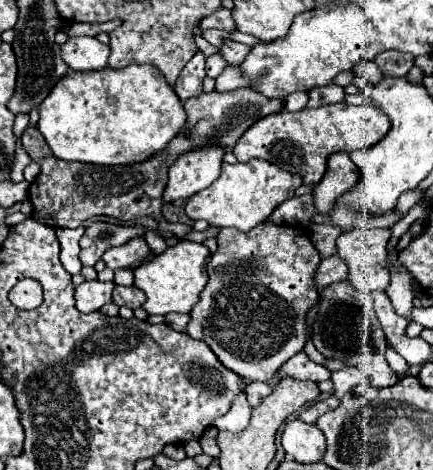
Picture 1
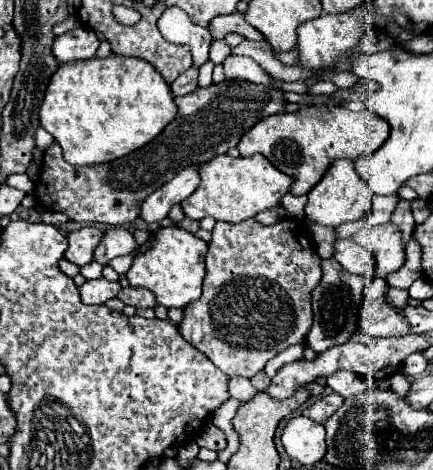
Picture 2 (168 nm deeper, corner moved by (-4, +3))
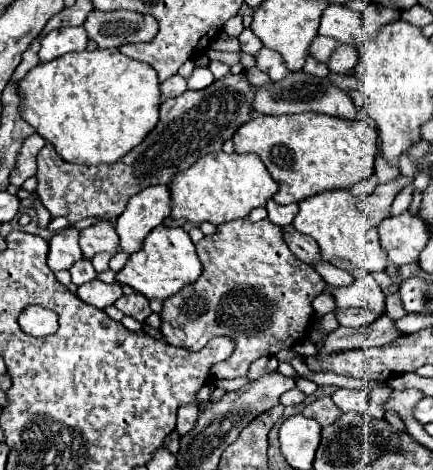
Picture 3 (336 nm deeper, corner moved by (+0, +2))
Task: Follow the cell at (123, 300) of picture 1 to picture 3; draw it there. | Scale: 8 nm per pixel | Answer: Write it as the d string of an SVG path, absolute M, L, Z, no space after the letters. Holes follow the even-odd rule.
M129 294L129 296L121 296L115 306L123 312L123 314L129 314L133 316L135 320L143 322L147 320L147 316L151 314L151 308L149 308L149 300L143 296L143 294Z

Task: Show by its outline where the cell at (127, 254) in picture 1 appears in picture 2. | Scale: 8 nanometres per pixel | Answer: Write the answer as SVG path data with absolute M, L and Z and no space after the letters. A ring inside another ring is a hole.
M115 227L115 229L107 229L99 241L99 245L95 247L93 253L93 261L101 263L101 265L109 265L109 261L113 257L119 255L129 255L135 249L135 239L127 229Z

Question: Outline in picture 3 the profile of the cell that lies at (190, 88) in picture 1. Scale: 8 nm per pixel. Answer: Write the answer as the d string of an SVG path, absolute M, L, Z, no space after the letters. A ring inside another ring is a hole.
M179 74L171 76L169 80L165 80L161 84L161 96L163 98L175 98L175 96L183 94L185 90L187 90L187 80L183 76L179 76Z

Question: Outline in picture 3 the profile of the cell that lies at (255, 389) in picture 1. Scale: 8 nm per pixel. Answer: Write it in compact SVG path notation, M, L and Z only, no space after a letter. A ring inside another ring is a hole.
M263 356L263 358L255 360L255 362L249 366L247 378L253 382L253 380L261 378L263 374L267 374L267 372L271 372L271 370L277 370L277 358L275 358L275 356Z

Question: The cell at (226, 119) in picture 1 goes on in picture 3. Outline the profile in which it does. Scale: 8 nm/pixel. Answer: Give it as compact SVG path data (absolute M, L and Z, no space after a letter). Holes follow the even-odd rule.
M241 72L237 76L227 74L203 90L187 90L177 98L163 100L159 124L139 146L113 164L69 164L47 144L37 156L37 194L53 218L65 216L71 224L89 216L117 220L131 196L155 184L169 184L175 174L187 170L187 166L195 164L199 158L219 152L223 142L231 140L239 126L251 120L253 96L253 84Z

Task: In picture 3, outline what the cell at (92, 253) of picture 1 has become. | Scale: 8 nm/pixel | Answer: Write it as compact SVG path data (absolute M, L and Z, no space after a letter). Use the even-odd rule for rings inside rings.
M67 226L49 240L47 264L53 272L69 270L81 258L83 258L83 254L79 248L79 230L77 228Z

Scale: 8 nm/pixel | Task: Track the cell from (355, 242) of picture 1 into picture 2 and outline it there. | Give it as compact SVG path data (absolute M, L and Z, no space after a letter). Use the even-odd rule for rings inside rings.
M391 221L377 227L367 225L355 235L355 239L375 255L377 277L385 277L405 263L405 245L401 231Z

